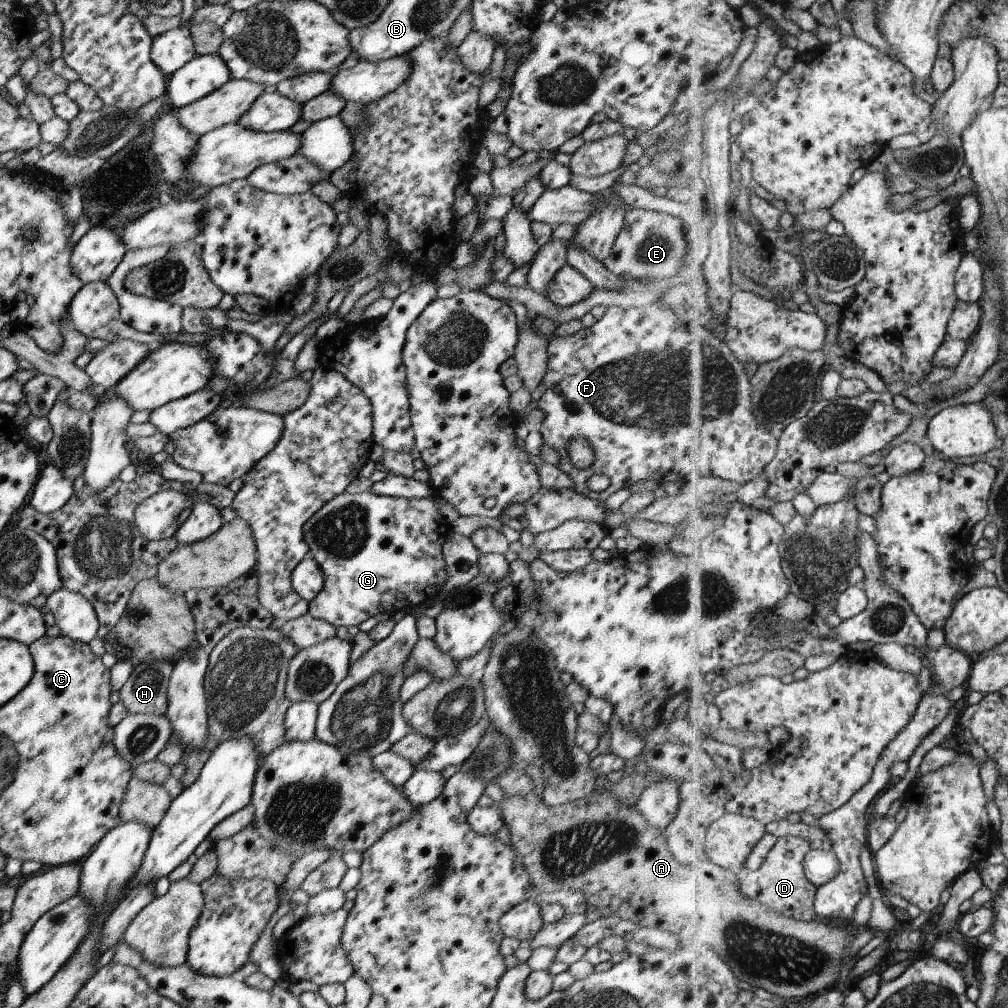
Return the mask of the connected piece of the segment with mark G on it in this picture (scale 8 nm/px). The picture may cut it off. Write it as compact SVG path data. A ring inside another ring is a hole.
M368 491L335 496L303 524L302 540L324 577L321 590L308 603L309 616L327 622L334 628L357 627L378 613L390 616L400 611L406 613L412 611L414 606L426 605L438 598L446 580L442 545L448 535L448 532L441 536L437 534L437 527L441 523L445 522L439 514L439 503L434 495L409 499L375 495Z

